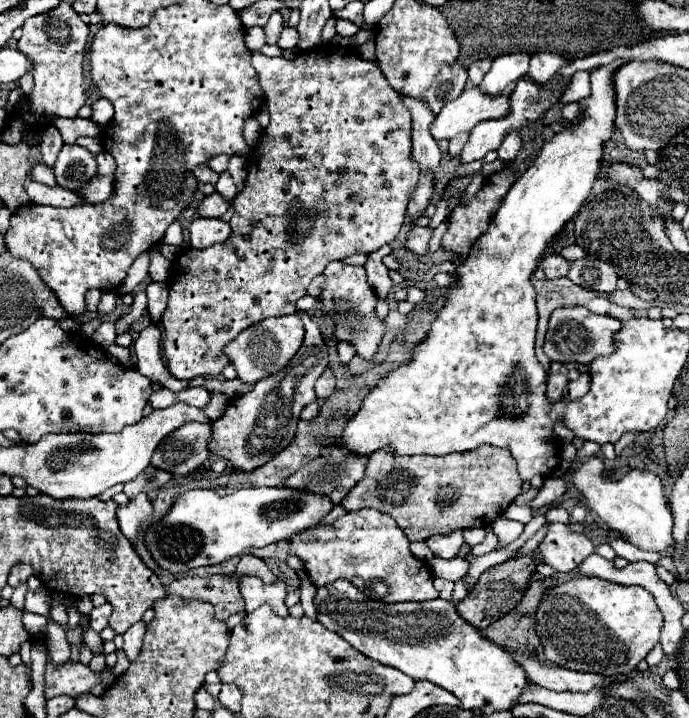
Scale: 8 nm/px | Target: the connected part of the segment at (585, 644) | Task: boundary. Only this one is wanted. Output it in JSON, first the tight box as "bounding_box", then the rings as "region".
{"bounding_box":[535,578,663,676],"region":[[[577,578],[551,588],[543,596],[535,620],[549,662],[603,676],[629,674],[635,668],[645,672],[649,666],[641,660],[659,642],[663,626],[655,598],[645,588],[621,586],[601,578]]]}

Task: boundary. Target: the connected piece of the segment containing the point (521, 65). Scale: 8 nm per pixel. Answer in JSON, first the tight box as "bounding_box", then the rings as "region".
{"bounding_box":[481,52,529,94],"region":[[[515,52],[515,56],[499,56],[493,60],[493,70],[487,72],[481,88],[489,94],[499,94],[507,84],[519,80],[529,70],[529,60],[525,52]]]}

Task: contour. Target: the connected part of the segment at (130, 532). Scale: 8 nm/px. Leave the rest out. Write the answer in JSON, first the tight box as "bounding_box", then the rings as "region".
{"bounding_box":[117,494,153,542],"region":[[[139,494],[135,498],[129,500],[127,506],[117,506],[117,520],[121,526],[121,532],[133,542],[137,538],[137,528],[151,520],[153,514],[153,506],[151,500],[147,498],[147,494]]]}

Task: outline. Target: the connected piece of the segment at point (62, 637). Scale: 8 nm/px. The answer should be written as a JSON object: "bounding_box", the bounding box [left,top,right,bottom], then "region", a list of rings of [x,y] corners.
{"bounding_box":[47,620,71,664],"region":[[[49,620],[49,624],[47,624],[47,648],[51,652],[51,658],[57,664],[67,660],[67,656],[71,654],[71,646],[67,642],[65,628],[55,620]]]}

